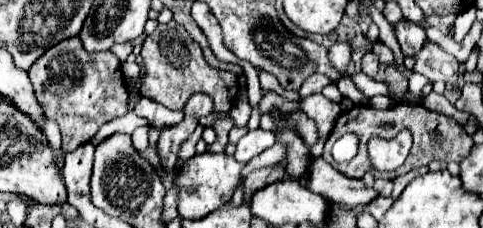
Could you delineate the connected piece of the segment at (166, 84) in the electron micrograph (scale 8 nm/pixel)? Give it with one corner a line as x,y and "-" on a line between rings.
174,21
166,25
158,25
152,35
146,37
144,47
142,47
142,59
144,59
144,85
142,85
142,95
168,107
168,109
182,109
186,101
194,93
204,93
212,97
214,101
214,113
218,113
218,119
212,123
214,131
220,129
232,129
234,121
228,117
230,109
238,101
238,77
230,71
220,71
210,67
204,57
200,45
186,33
186,29

